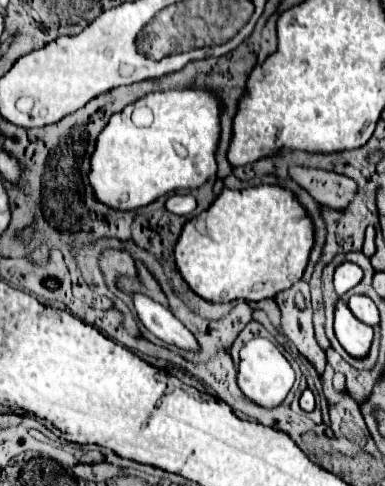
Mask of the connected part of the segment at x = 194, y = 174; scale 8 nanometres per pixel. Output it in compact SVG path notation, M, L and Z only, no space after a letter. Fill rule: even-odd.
M158 91L138 99L136 103L114 113L100 131L96 147L90 155L88 181L96 201L114 211L134 211L154 203L160 195L174 189L196 189L216 173L214 151L220 137L218 99L208 91Z

